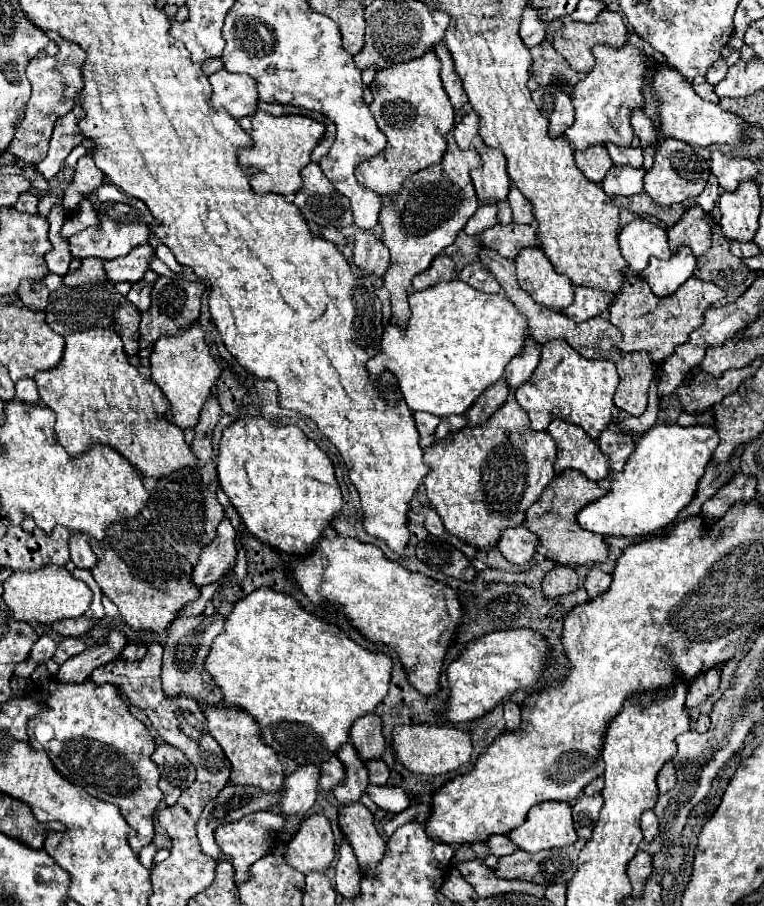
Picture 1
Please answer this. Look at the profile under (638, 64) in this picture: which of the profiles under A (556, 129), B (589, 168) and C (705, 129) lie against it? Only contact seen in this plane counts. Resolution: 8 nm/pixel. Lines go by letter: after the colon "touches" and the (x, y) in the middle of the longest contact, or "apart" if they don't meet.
A: touches (573, 115)
B: touches (589, 147)
C: touches (652, 74)

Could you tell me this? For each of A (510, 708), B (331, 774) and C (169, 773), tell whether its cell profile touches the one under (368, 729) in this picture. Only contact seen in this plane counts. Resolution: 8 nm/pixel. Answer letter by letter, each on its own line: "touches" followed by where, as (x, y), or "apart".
A: apart
B: apart
C: apart

